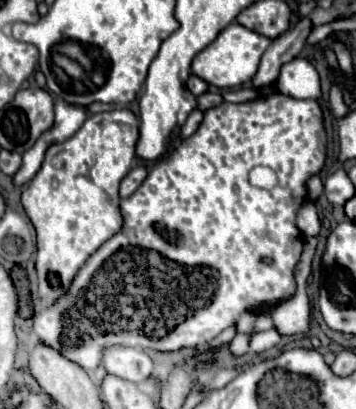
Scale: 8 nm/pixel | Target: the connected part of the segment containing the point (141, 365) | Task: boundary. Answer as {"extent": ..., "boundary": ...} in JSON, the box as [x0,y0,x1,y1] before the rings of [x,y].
{"extent":[102,347,154,383],"boundary":[[[134,347],[106,349],[102,363],[108,373],[134,381],[134,383],[144,383],[154,371],[152,359],[144,351]]]}

